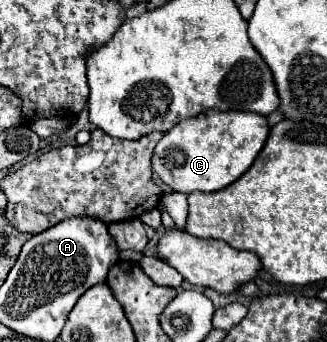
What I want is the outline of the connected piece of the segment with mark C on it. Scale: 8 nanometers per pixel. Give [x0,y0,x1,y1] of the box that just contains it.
[153,112,269,196]

